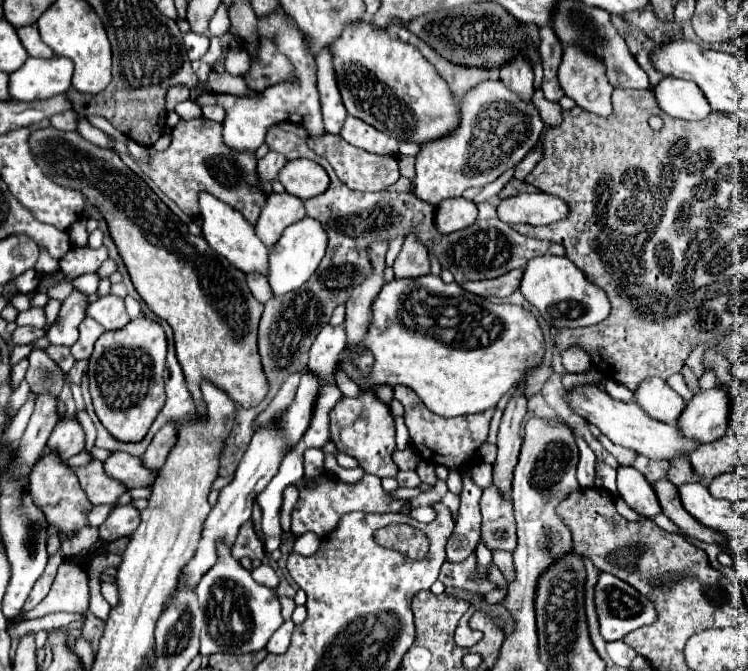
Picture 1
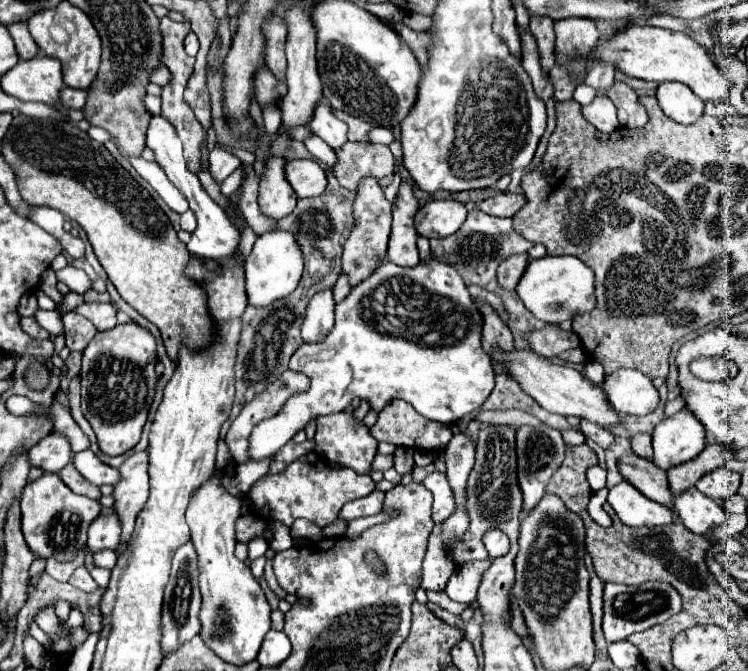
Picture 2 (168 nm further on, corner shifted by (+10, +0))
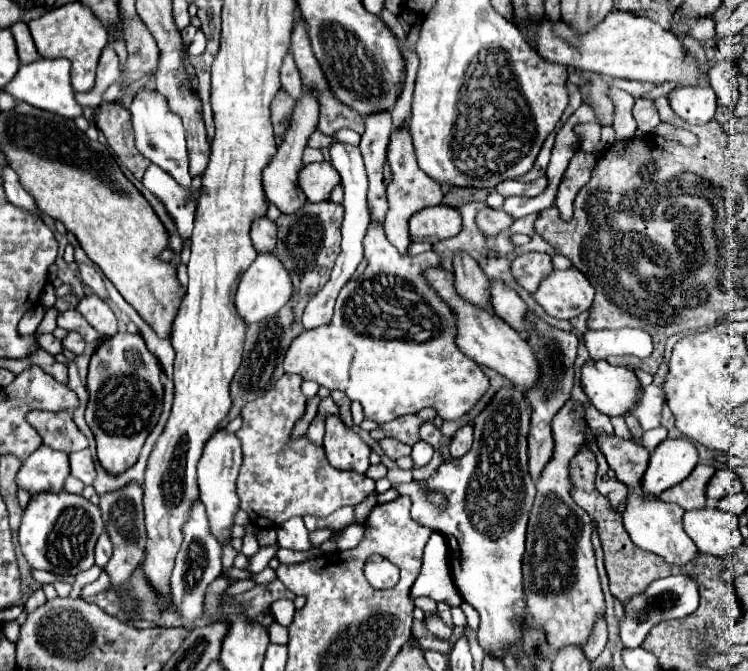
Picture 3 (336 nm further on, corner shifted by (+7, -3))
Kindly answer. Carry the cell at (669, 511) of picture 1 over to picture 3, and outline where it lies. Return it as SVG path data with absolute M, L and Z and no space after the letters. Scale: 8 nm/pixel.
M602 433L596 437L596 445L604 453L610 469L614 469L618 481L632 489L640 487L640 479L650 459L650 453L640 443L634 443L634 439L616 437L614 433Z

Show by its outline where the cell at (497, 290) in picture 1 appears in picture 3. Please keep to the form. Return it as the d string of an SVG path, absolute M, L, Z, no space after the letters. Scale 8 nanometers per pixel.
M548 253L520 255L512 263L512 271L514 271L518 285L534 293L540 287L540 281L544 281L544 277L548 277L548 273L554 271L552 257Z

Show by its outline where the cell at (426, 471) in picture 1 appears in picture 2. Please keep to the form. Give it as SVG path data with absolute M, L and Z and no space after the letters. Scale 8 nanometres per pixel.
M397 448L395 450L395 470L403 476L403 474L411 472L413 466L415 466L413 450L411 448Z

